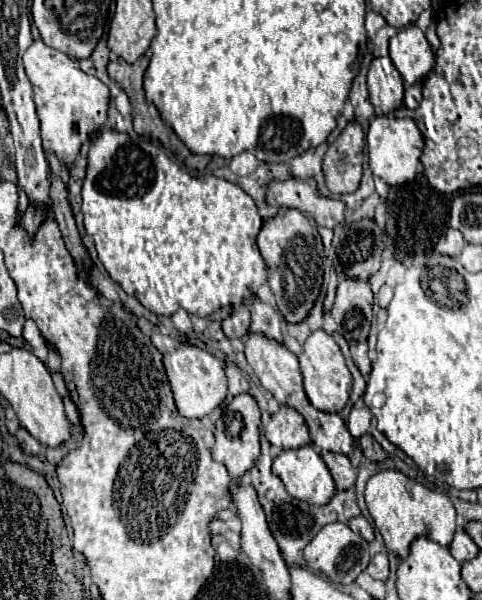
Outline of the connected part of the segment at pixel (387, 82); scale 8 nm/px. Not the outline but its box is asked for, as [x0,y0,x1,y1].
[367,58,403,114]

